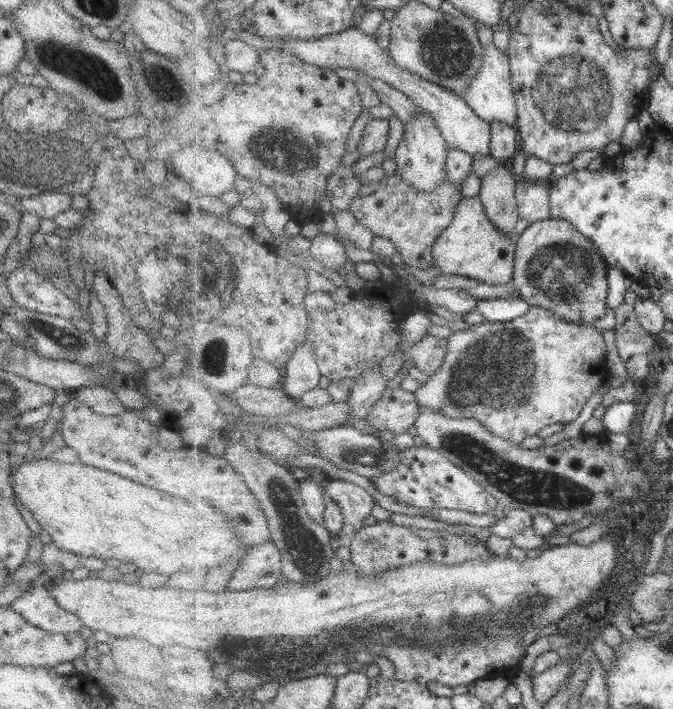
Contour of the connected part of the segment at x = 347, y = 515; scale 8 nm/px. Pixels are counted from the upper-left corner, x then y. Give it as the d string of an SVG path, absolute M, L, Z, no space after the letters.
M329 479L325 489L327 495L343 510L344 530L341 537L348 542L350 534L359 532L364 527L363 520L371 515L376 502L365 488L355 483Z

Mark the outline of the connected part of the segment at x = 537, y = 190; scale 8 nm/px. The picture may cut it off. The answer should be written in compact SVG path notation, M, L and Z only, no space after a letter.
M523 177L518 179L516 199L520 216L528 223L536 223L552 216L550 184L551 182L532 181Z

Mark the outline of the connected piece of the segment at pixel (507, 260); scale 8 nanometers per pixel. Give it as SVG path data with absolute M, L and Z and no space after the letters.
M480 195L464 197L450 227L433 247L435 267L442 273L463 275L492 285L511 283L515 274L517 239L503 233L486 213Z

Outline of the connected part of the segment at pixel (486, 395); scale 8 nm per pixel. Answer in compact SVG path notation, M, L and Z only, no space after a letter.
M531 306L527 314L511 322L484 321L479 325L470 326L467 330L453 331L448 338L448 353L443 366L430 379L414 392L420 408L430 408L440 412L449 418L475 418L480 421L495 436L505 438L515 444L523 442L525 438L539 434L545 426L553 424L567 424L577 420L581 410L585 409L587 400L595 394L595 390L601 385L607 385L611 372L605 361L607 346L603 340L603 333L591 325L582 325L558 317L551 309Z

